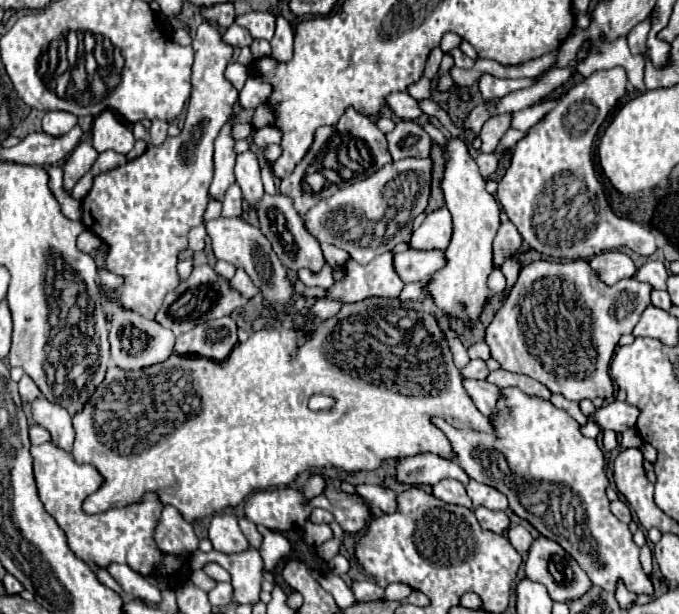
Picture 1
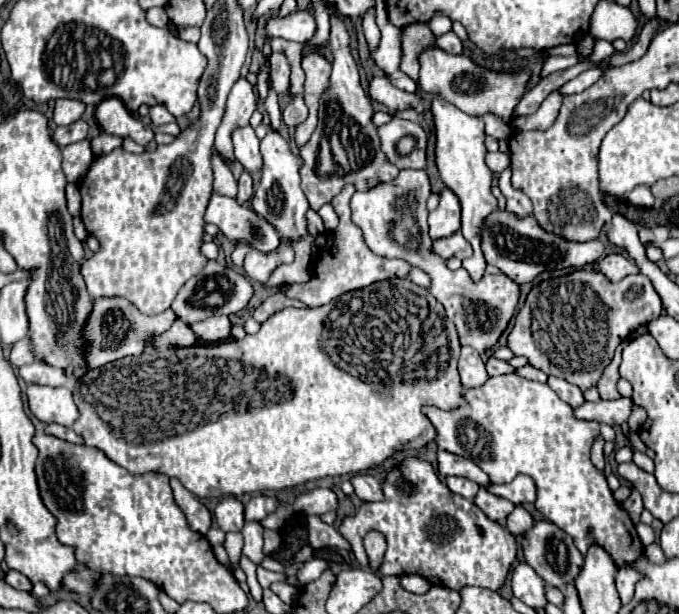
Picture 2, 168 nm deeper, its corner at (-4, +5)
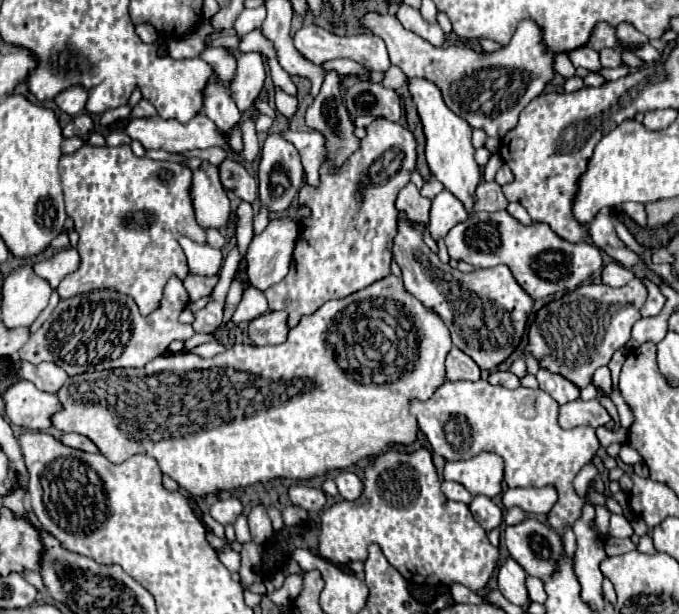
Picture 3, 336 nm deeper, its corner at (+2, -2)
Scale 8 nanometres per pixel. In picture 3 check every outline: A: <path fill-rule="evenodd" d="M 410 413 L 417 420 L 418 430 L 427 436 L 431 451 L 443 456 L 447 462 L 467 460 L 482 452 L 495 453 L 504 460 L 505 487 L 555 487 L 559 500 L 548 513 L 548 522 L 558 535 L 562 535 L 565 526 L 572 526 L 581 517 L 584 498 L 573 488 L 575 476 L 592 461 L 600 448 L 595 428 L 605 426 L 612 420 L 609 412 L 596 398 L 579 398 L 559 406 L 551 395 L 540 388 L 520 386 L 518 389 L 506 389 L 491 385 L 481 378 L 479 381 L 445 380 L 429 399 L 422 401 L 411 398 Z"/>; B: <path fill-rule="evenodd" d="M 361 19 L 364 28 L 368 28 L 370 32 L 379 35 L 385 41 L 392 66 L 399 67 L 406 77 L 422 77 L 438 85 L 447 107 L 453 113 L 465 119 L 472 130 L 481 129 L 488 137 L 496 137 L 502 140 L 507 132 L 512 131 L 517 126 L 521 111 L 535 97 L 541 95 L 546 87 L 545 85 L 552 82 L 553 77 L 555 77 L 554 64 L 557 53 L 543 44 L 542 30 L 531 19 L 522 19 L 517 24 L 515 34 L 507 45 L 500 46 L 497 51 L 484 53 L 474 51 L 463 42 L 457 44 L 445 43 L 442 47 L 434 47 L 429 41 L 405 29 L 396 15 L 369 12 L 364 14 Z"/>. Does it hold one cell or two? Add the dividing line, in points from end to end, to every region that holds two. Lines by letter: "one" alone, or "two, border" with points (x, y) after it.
A: two, border (559, 406), (556, 420), (561, 427), (570, 428), (589, 424), (594, 428)
B: one

